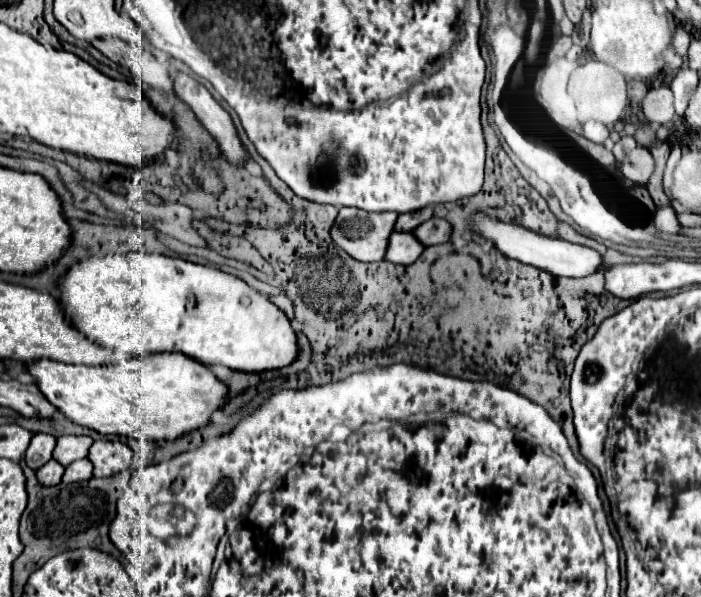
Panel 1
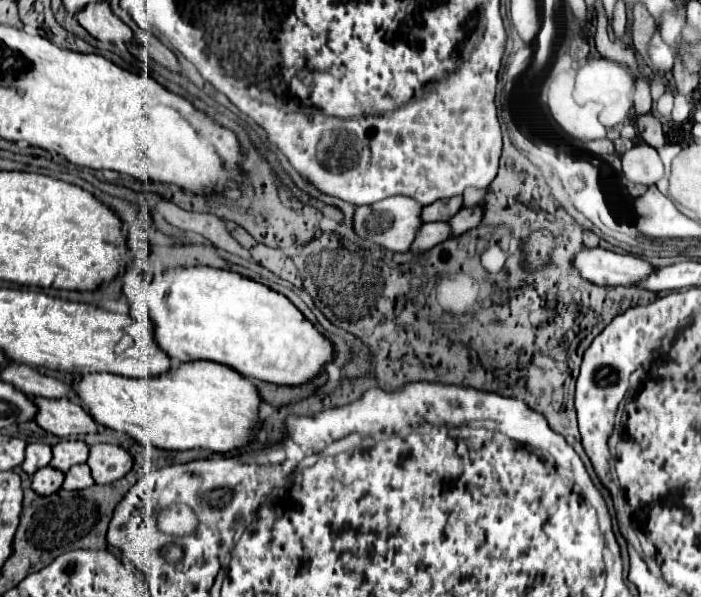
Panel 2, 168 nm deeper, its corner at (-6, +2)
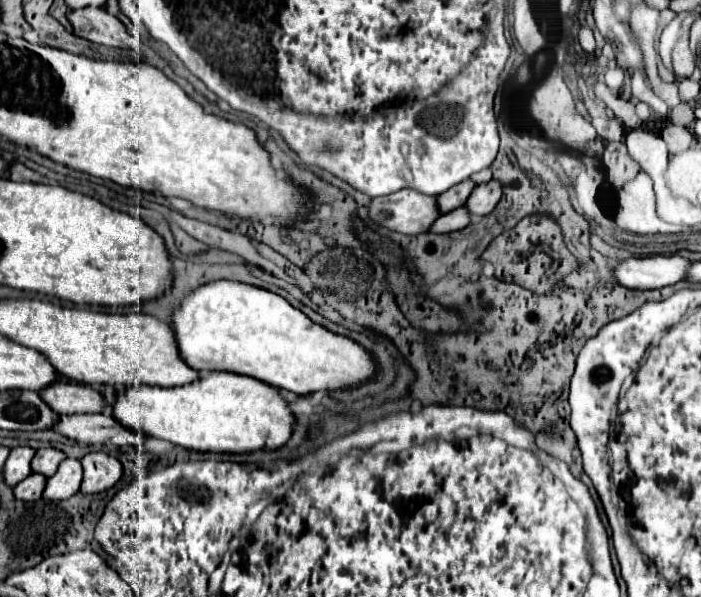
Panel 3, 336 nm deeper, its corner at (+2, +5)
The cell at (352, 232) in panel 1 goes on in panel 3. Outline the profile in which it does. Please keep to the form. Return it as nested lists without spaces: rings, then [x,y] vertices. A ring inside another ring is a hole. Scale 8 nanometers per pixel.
[[[400,189],[384,197],[374,197],[370,217],[378,225],[398,233],[418,235],[430,229],[430,225],[440,217],[440,211],[436,197],[414,189]]]

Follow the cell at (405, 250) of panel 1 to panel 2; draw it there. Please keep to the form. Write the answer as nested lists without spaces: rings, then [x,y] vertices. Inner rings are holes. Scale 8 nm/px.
[[[432,222],[432,224],[422,224],[420,230],[416,232],[416,238],[410,246],[412,252],[426,252],[434,248],[436,244],[444,242],[450,238],[450,228],[446,222]]]

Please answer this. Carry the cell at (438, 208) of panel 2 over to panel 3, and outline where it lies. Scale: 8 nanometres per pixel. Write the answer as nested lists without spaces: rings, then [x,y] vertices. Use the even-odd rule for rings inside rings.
[[[466,179],[466,181],[462,181],[462,183],[450,187],[450,191],[438,195],[440,211],[442,211],[442,213],[450,213],[450,211],[462,207],[462,205],[466,203],[466,199],[470,197],[470,193],[472,193],[474,187],[476,187],[476,185],[474,185],[470,179]]]

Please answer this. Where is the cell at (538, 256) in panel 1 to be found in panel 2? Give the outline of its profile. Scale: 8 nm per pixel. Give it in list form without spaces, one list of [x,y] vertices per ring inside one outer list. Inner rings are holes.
[[[582,248],[574,254],[572,266],[582,278],[600,286],[632,286],[652,270],[646,260],[634,254],[618,254],[604,248]]]

